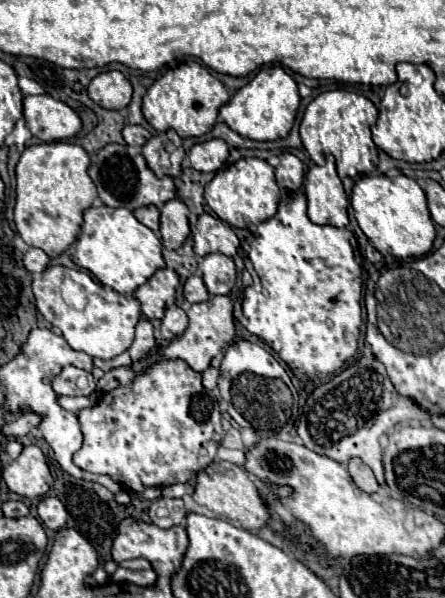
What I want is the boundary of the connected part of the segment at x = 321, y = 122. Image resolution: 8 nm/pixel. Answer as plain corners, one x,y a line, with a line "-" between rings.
326,91
320,93
304,111
300,123
300,137
304,149
316,165
324,165
327,155
334,155
340,177
362,177
370,175
378,167
378,149
370,135
370,125
374,123
374,103
362,95
350,91

